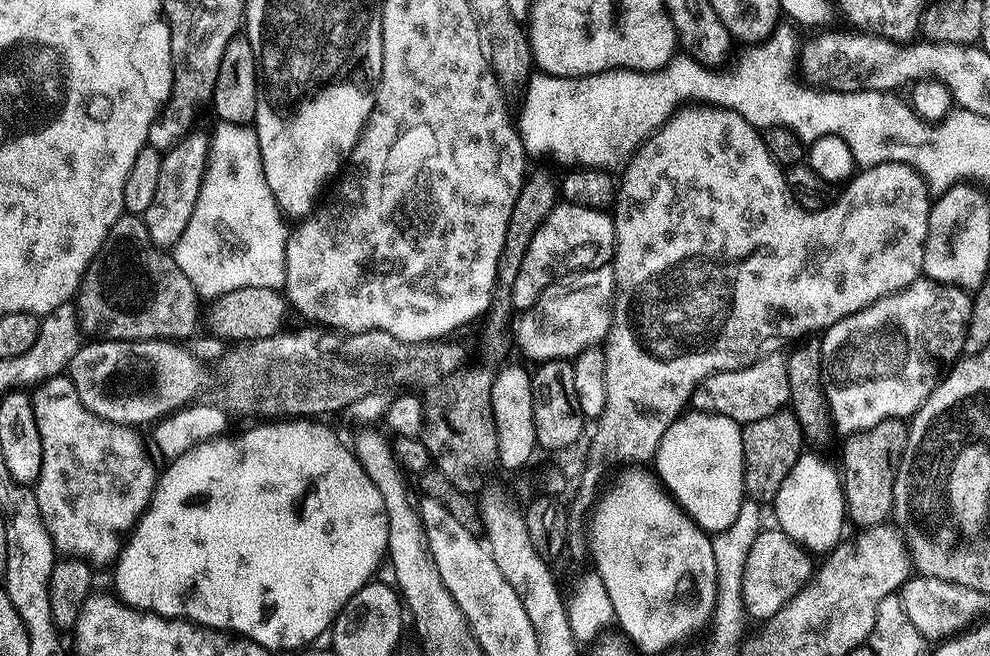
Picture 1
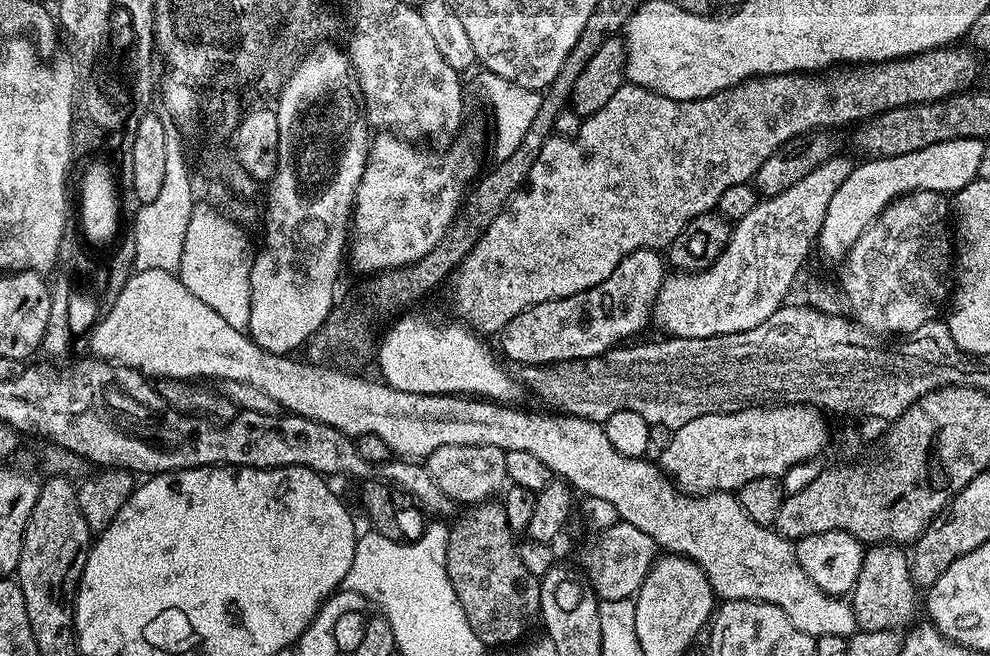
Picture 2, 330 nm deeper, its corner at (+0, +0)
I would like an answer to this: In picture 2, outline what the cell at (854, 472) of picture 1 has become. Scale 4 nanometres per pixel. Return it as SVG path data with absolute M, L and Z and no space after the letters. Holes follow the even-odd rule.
M898 544L871 545L864 553L856 585L850 593L857 629L862 632L907 629L916 612L916 591L917 585L910 575L909 553Z

